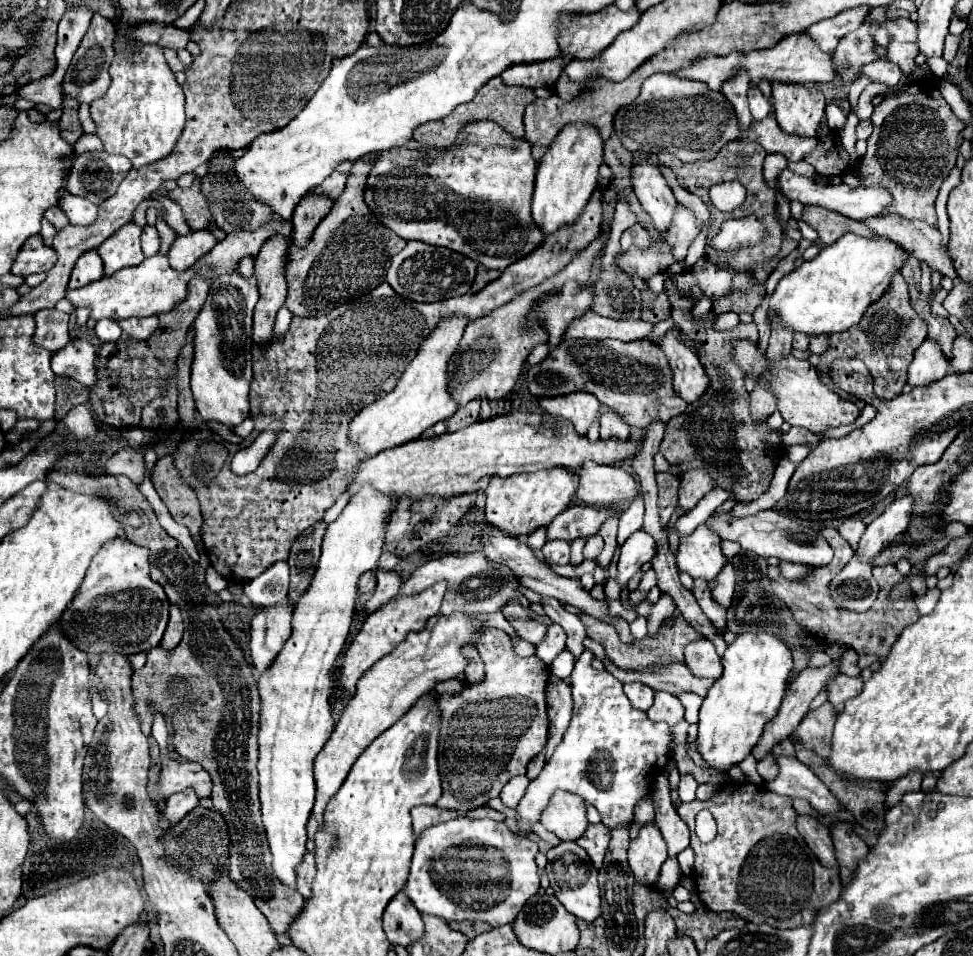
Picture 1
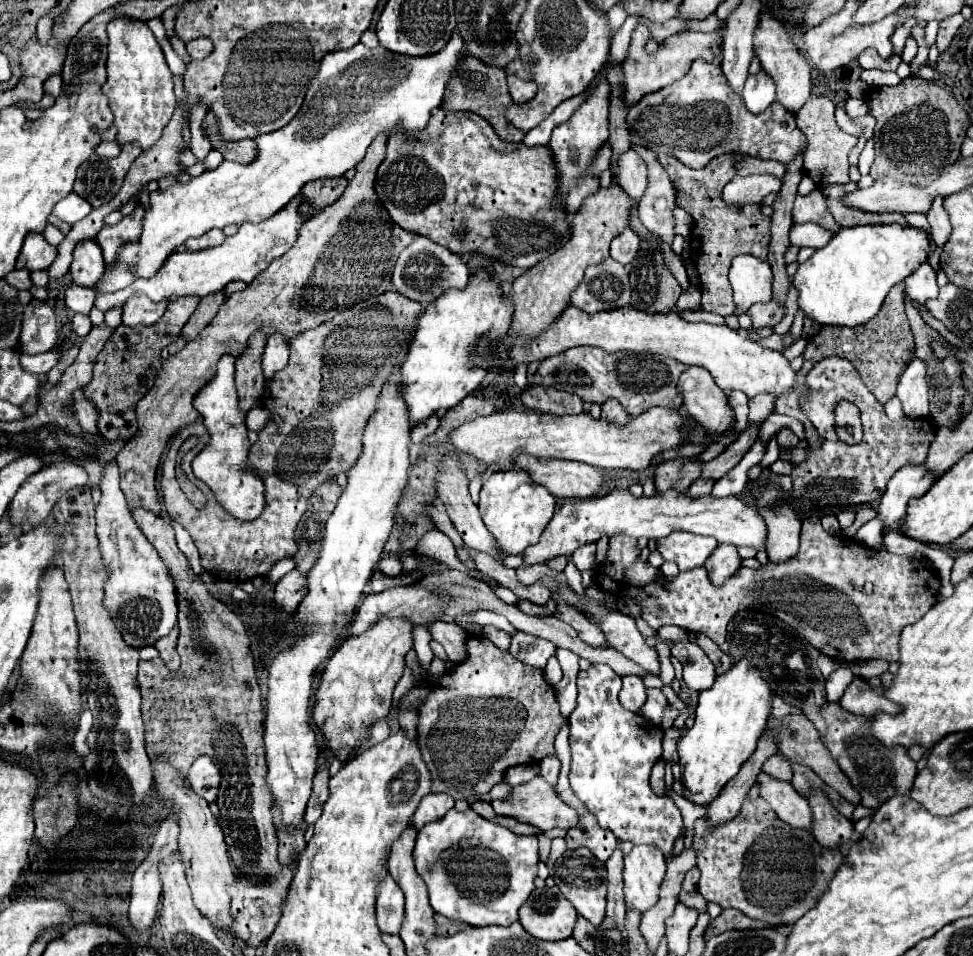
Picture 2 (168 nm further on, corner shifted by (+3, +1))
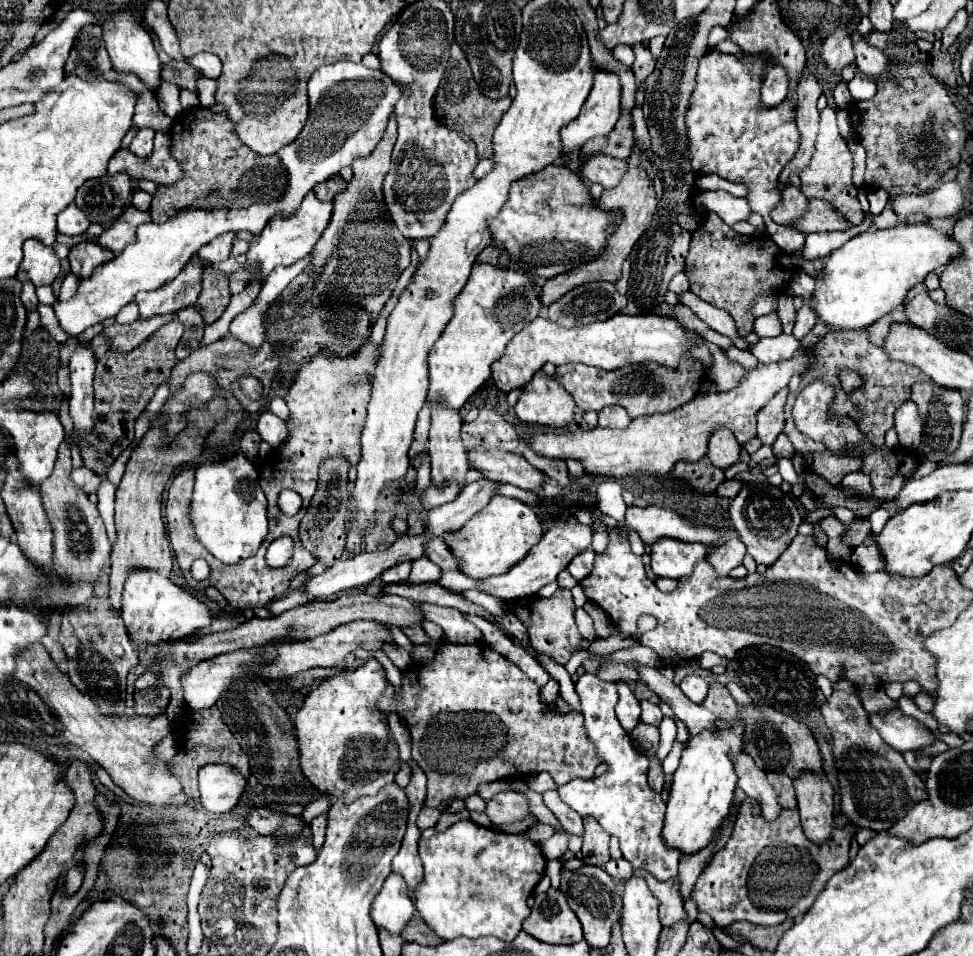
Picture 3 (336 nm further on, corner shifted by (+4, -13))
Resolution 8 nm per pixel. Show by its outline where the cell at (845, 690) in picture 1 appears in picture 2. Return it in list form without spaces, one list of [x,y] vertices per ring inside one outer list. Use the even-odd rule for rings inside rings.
[[[854,677],[852,683],[846,687],[840,707],[854,713],[854,715],[864,715],[868,717],[874,711],[888,711],[888,713],[898,713],[898,707],[892,701],[886,701],[882,697],[882,687],[872,689],[868,681]]]

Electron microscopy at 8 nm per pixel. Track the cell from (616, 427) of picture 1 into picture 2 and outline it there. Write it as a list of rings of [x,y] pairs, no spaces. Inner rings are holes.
[[[606,401],[602,405],[602,419],[606,421],[614,421],[616,425],[624,425],[628,421],[626,411],[618,405],[618,401]]]

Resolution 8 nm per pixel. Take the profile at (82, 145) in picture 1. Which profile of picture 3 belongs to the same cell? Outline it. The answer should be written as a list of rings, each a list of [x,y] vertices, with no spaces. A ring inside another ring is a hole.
[[[156,131],[153,153],[145,159],[133,155],[129,149],[119,149],[109,161],[107,173],[127,173],[133,179],[151,179],[159,185],[173,185],[181,179],[181,165],[171,157],[171,141],[165,131]]]

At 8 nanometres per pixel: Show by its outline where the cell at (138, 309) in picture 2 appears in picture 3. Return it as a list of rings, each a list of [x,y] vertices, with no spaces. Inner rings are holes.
[[[199,257],[189,259],[183,271],[167,281],[163,287],[155,291],[141,291],[137,293],[135,301],[139,305],[141,317],[153,315],[167,315],[177,313],[189,305],[195,305],[201,293],[201,279],[203,279],[203,263]]]

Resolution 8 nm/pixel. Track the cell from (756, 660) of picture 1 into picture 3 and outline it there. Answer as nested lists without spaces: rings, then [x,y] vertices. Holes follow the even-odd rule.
[[[721,719],[717,721],[719,731],[695,735],[689,739],[683,751],[681,763],[673,773],[673,785],[667,801],[667,815],[661,837],[665,845],[677,849],[681,855],[693,855],[711,843],[715,831],[721,827],[723,819],[731,811],[733,791],[737,787],[737,775],[729,755],[743,751],[743,723],[737,721],[735,727],[725,727]]]

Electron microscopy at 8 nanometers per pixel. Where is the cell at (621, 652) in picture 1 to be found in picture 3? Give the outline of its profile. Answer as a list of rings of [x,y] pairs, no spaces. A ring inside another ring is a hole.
[[[557,589],[551,597],[535,595],[535,597],[513,601],[513,603],[509,603],[509,611],[525,625],[531,645],[539,655],[547,655],[547,657],[555,659],[557,663],[565,665],[567,659],[573,653],[577,653],[583,637],[579,635],[575,619],[573,619],[575,605],[573,605],[573,597],[571,597],[569,589]]]

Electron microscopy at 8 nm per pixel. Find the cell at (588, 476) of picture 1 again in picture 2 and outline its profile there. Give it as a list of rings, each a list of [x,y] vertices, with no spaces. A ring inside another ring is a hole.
[[[522,457],[522,461],[518,461],[518,467],[526,469],[536,483],[548,487],[550,493],[554,493],[558,499],[592,499],[598,495],[598,491],[604,485],[602,471],[594,465],[580,463],[580,461],[564,461],[564,459],[538,461],[534,457]]]

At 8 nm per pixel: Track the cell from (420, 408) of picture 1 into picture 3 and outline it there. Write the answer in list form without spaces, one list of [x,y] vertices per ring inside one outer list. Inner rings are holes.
[[[475,263],[461,297],[455,299],[453,319],[429,353],[429,397],[441,397],[447,407],[461,409],[491,377],[491,363],[503,355],[509,339],[541,313],[539,293],[527,273]]]

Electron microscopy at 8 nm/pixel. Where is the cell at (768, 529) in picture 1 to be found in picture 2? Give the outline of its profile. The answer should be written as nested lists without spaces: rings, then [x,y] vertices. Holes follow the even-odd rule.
[[[614,489],[604,497],[588,499],[588,501],[564,501],[552,521],[546,525],[546,529],[540,535],[540,541],[536,545],[526,547],[524,551],[524,565],[530,563],[544,563],[550,557],[566,555],[570,557],[574,549],[578,549],[584,543],[594,543],[602,535],[630,535],[634,539],[646,537],[646,539],[662,539],[674,531],[688,531],[694,535],[706,535],[714,537],[718,543],[730,543],[730,545],[744,545],[754,547],[756,551],[766,551],[766,523],[762,515],[748,507],[738,497],[726,497],[726,499],[714,499],[710,495],[704,495],[700,499],[692,499],[684,493],[656,493],[654,497],[640,497],[636,499],[630,491]]]

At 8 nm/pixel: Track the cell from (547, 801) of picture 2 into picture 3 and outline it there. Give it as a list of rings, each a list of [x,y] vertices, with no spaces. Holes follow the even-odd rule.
[[[501,791],[493,799],[485,801],[485,815],[491,819],[493,825],[515,823],[527,819],[529,805],[527,799],[517,791]]]

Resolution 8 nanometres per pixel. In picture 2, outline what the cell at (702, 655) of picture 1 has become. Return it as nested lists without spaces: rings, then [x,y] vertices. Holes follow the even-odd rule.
[[[680,641],[672,645],[672,657],[676,657],[684,667],[684,683],[694,691],[710,689],[716,679],[714,663],[706,653],[692,641]]]

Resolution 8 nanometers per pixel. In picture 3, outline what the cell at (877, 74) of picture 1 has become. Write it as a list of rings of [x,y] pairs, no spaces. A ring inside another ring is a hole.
[[[859,31],[853,33],[853,49],[855,49],[857,67],[863,75],[867,75],[871,79],[885,75],[885,71],[889,67],[889,59],[883,55],[883,51],[879,51],[877,47],[871,47]]]

